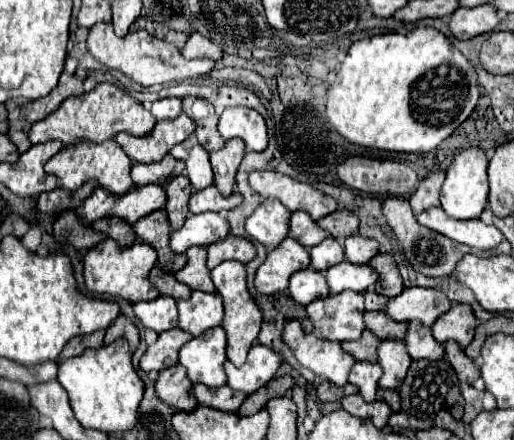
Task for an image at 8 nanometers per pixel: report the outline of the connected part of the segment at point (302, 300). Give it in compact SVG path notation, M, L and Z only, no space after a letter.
M311 267L301 271L301 273L291 275L289 293L291 293L293 301L303 305L303 307L315 299L325 299L325 297L329 297L325 275L319 271L313 271Z

